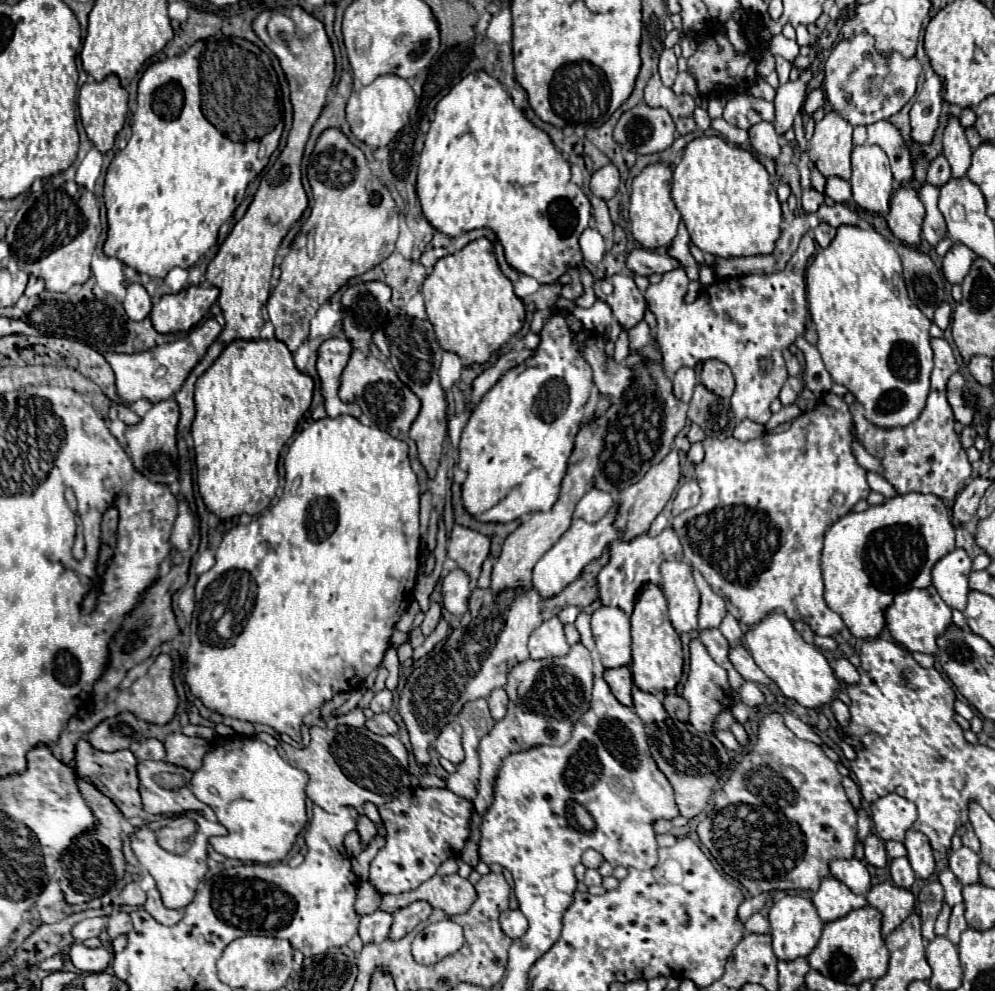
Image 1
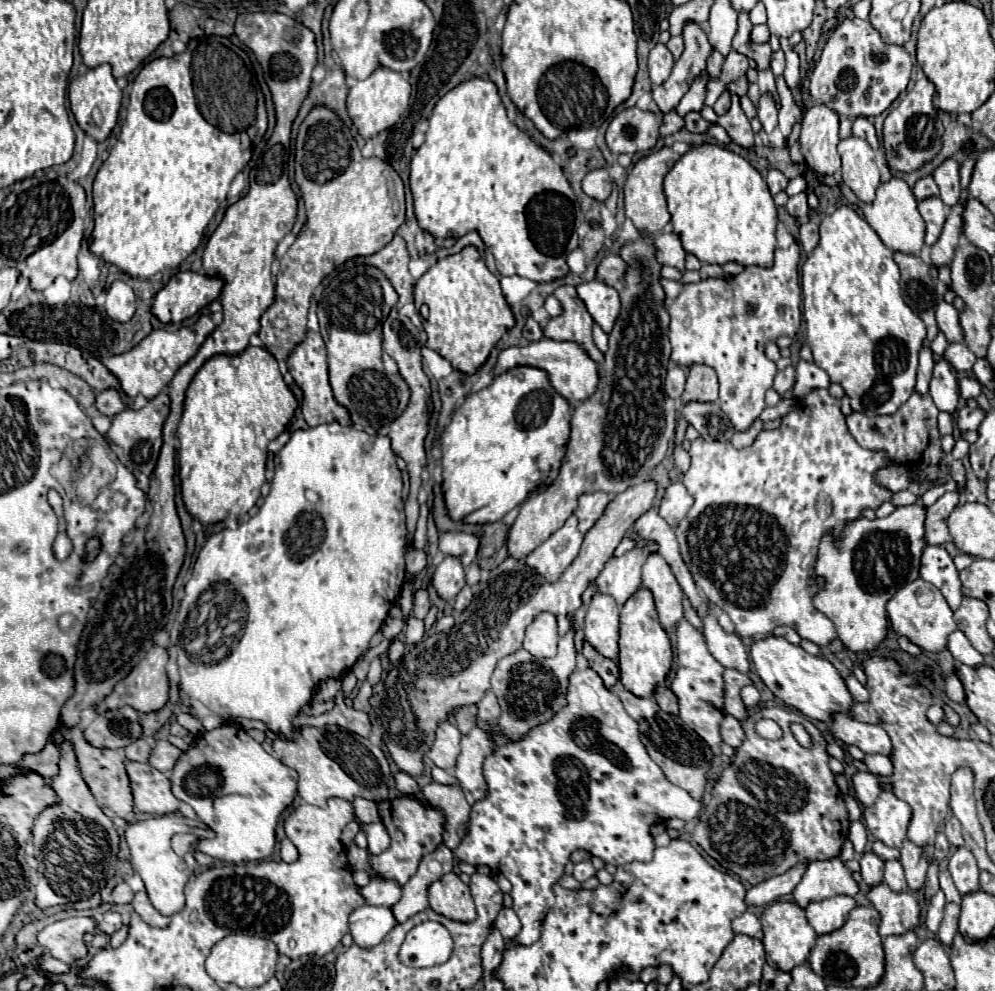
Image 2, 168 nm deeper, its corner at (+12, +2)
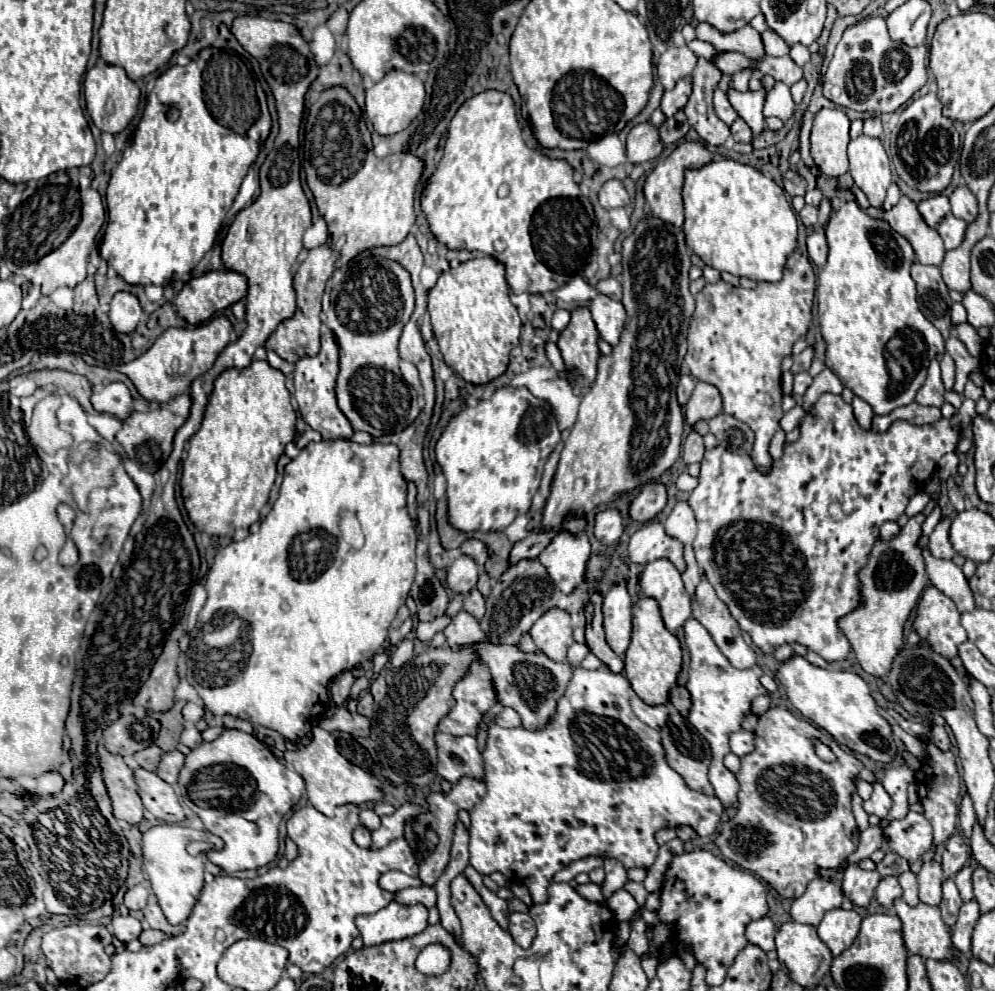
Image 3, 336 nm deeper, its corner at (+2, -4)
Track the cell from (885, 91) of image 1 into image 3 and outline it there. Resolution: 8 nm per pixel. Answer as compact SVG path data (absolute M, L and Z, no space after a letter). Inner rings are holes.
M871 16L843 32L835 48L833 60L823 76L823 94L831 102L857 112L895 112L899 110L927 80L927 48L909 48L889 38L885 18Z

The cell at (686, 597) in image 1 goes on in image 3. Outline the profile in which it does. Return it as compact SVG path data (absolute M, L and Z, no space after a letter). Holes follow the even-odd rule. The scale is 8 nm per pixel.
M665 558L649 562L641 572L641 588L645 596L657 600L663 622L669 632L675 632L691 618L691 600L685 592L679 570Z

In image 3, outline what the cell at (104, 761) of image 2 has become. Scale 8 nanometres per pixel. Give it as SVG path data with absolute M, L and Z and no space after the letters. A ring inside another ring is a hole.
M99 746L99 766L113 802L113 816L133 826L141 824L145 808L137 794L137 784L131 768L123 762L121 756L109 754L103 746Z

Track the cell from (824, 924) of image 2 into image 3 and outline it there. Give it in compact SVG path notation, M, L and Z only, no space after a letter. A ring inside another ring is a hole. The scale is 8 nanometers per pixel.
M835 908L825 912L821 924L817 926L817 932L819 938L829 946L833 956L837 956L853 944L853 940L859 934L859 926L861 926L859 912Z

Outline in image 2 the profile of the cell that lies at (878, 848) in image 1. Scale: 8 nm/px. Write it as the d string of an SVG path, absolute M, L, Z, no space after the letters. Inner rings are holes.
M867 850L859 858L859 864L861 864L861 876L867 882L867 886L875 886L875 884L881 884L883 882L883 866L885 864L871 850Z

